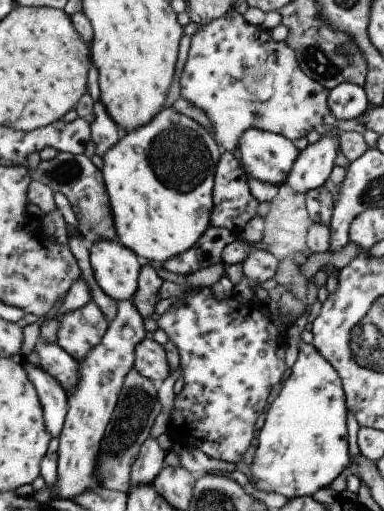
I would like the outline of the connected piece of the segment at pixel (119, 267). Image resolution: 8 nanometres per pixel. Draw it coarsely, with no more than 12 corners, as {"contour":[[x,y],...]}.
{"contour":[[115,241],[92,242],[97,286],[116,302],[135,294],[141,260]]}

